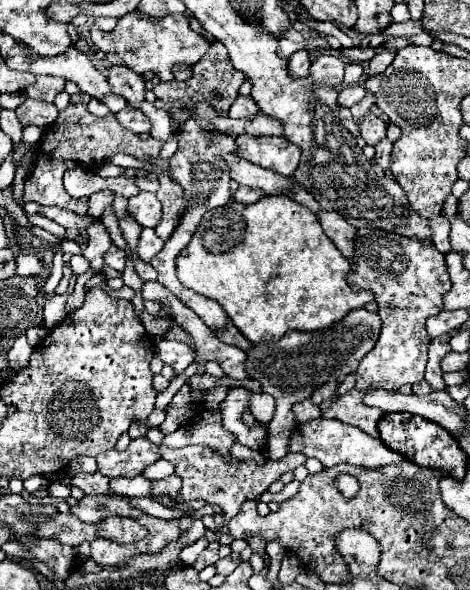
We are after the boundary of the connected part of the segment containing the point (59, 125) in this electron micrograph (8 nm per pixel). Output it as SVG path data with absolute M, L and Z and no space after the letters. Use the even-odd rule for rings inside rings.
M86 93L80 95L72 95L70 97L70 105L64 113L58 115L56 123L52 123L46 131L44 131L44 139L40 141L38 149L36 149L36 165L32 175L26 179L26 187L24 187L24 203L26 201L36 201L38 205L56 205L62 207L66 211L74 211L76 215L86 215L88 211L88 197L80 197L74 199L66 193L64 185L62 185L62 175L66 169L72 167L82 167L82 169L98 169L104 159L108 155L114 153L128 153L140 161L156 161L158 153L162 149L162 143L156 139L148 139L142 141L136 133L124 129L122 125L118 125L116 115L106 115L106 117L94 117L86 111L90 97Z

